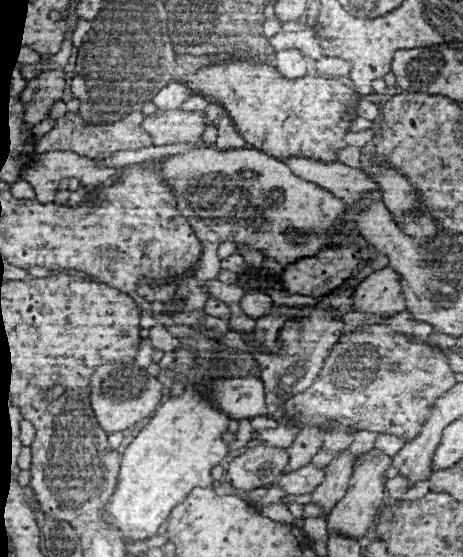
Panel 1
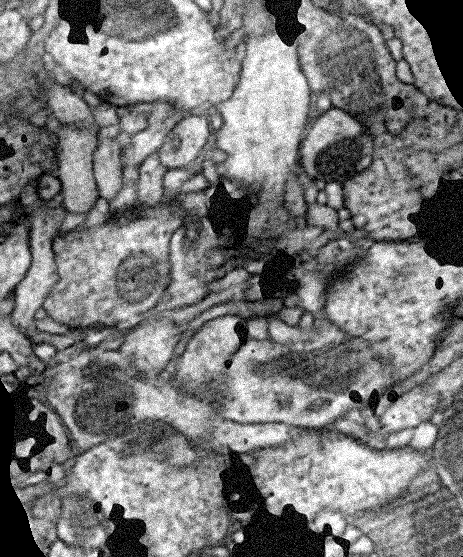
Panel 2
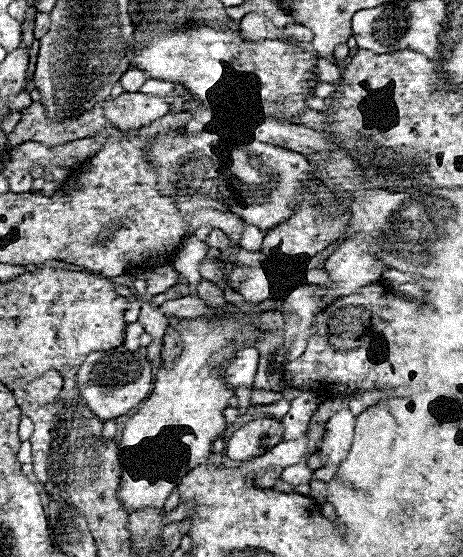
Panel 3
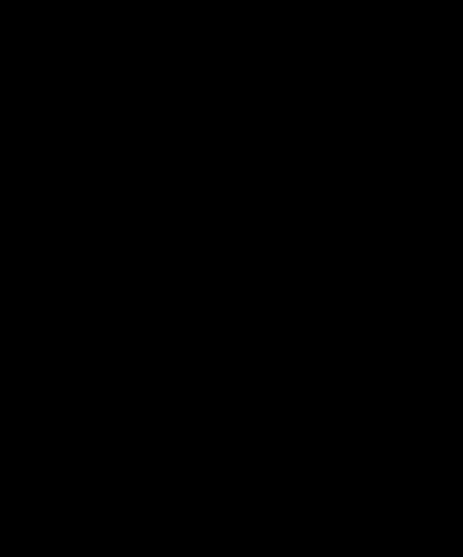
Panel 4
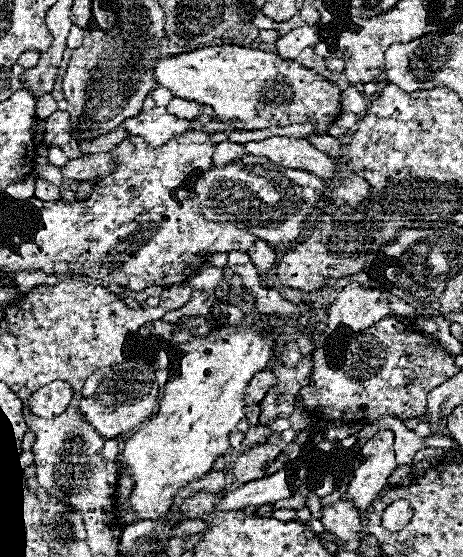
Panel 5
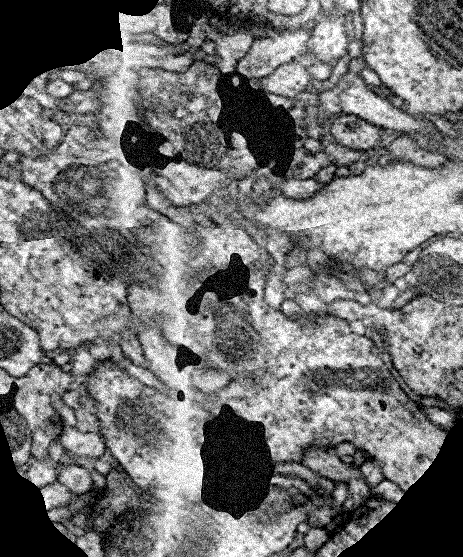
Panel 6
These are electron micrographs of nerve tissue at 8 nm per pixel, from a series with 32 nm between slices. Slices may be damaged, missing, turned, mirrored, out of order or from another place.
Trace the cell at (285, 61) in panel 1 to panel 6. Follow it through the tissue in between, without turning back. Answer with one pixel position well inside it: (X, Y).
(79, 444)

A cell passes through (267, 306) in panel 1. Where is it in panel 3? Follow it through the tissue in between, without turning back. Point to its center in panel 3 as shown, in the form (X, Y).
(238, 276)

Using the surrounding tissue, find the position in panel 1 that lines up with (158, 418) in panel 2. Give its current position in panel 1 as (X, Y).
(400, 230)

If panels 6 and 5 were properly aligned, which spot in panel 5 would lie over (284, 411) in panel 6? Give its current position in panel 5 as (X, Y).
(153, 179)

